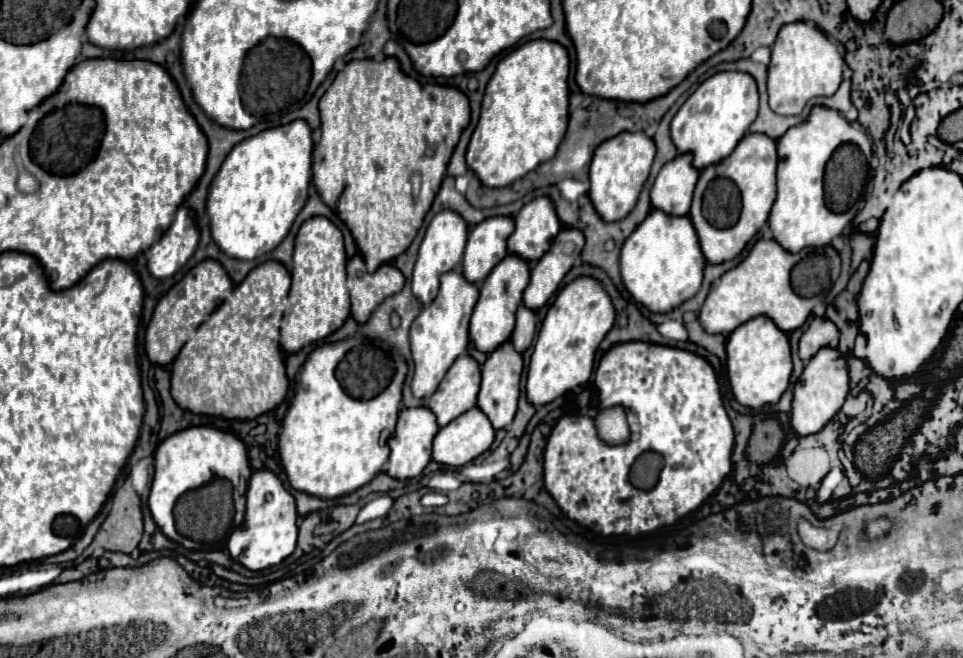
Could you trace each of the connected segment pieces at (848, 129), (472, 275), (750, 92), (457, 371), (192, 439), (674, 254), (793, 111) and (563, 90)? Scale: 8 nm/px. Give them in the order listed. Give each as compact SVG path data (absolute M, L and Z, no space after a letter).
M814 107L806 123L788 129L784 137L780 137L777 143L777 196L774 207L770 211L770 231L778 245L790 253L798 253L804 247L826 247L830 241L838 235L842 235L844 227L848 227L854 221L851 212L832 213L824 203L824 167L830 159L830 155L844 143L856 145L862 149L870 163L870 141L868 134L857 121L848 123L834 109L826 107Z
M490 217L472 227L462 261L462 273L470 283L482 283L494 265L508 255L506 239L512 231L510 217Z
M716 73L706 79L680 107L670 125L672 141L678 153L692 153L692 165L702 171L728 157L738 141L746 135L754 117L758 115L758 89L748 73Z
M462 353L428 401L428 409L436 415L440 427L476 407L478 385L480 365L468 353Z
M188 427L182 429L170 437L166 437L156 453L154 453L154 479L152 489L148 497L148 507L152 513L152 519L160 527L160 531L187 549L201 549L198 543L182 543L183 537L174 529L174 501L190 489L198 489L212 481L212 477L228 479L234 485L234 525L240 527L244 523L244 511L246 511L246 489L250 481L252 469L248 463L246 445L238 436L230 431L212 429L212 427Z
M652 209L638 229L626 239L620 255L620 275L626 291L648 311L668 313L692 299L702 285L706 259L688 217L670 217Z
M806 21L784 25L770 51L768 97L770 109L778 115L800 115L812 97L832 97L842 83L842 47Z
M528 41L508 53L488 81L466 163L484 187L506 187L556 155L566 125L568 53L554 41Z

